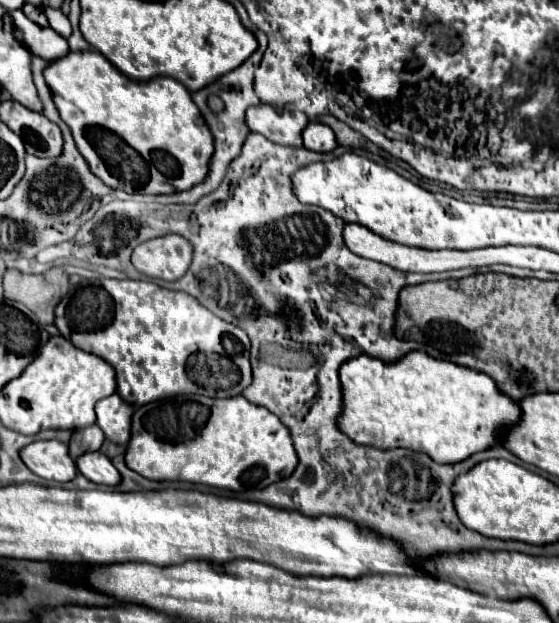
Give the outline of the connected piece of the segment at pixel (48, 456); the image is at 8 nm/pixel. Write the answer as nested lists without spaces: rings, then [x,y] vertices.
[[[59,440],[33,442],[25,446],[19,456],[25,466],[43,480],[69,482],[77,474],[77,466],[75,460],[69,456],[67,444]]]

